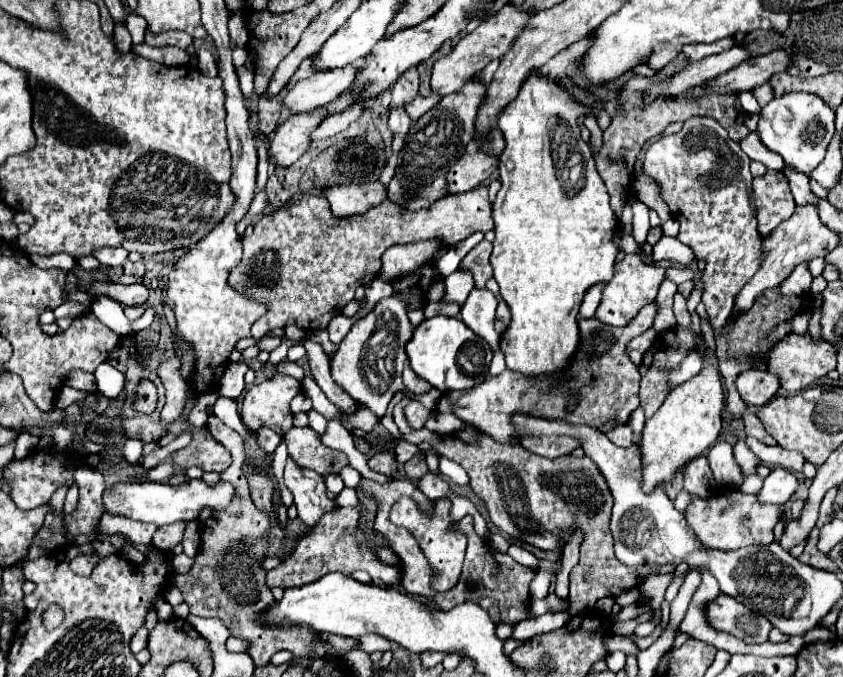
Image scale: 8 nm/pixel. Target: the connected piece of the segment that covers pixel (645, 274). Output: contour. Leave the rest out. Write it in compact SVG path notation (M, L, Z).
M639 253L625 255L625 261L621 261L617 265L619 265L619 269L615 271L615 277L603 289L603 299L601 299L601 305L599 305L597 313L595 313L595 317L599 321L607 323L607 325L619 325L621 327L621 325L627 325L633 319L633 315L639 313L641 307L655 301L659 285L665 279L665 269L645 265Z

